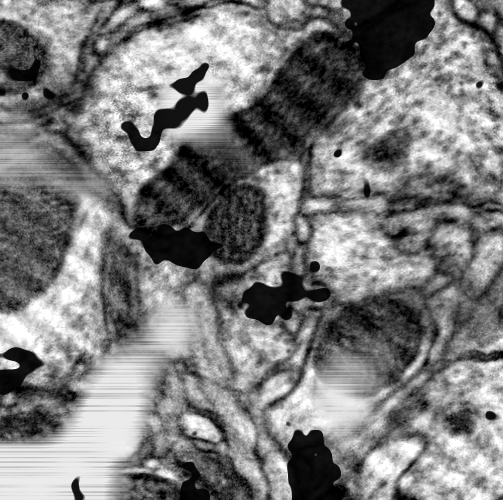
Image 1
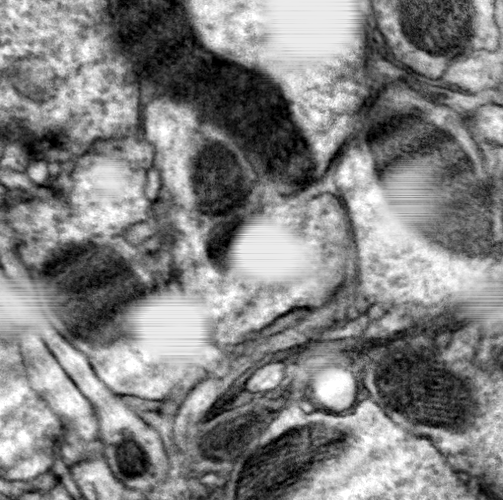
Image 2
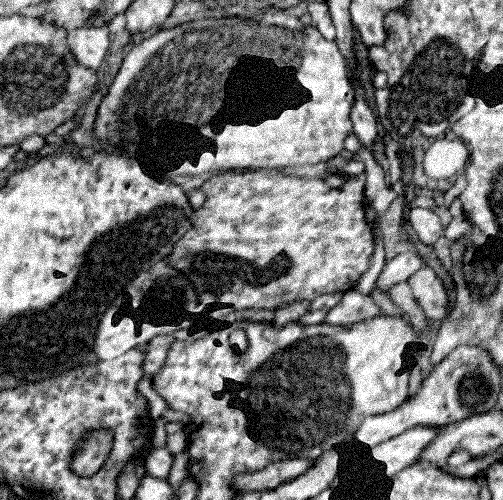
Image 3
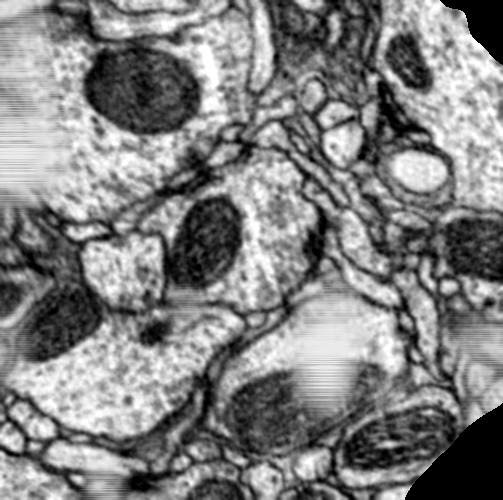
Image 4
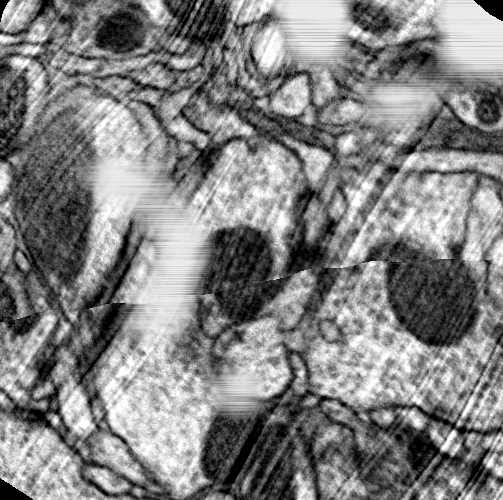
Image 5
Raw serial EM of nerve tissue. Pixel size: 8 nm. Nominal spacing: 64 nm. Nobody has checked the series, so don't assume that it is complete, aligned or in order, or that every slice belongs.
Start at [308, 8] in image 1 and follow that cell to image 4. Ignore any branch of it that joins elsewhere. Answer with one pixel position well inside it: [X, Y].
[38, 426]

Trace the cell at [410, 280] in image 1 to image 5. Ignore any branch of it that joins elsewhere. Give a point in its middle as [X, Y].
[410, 301]

